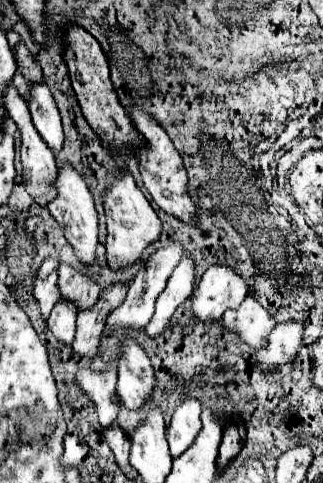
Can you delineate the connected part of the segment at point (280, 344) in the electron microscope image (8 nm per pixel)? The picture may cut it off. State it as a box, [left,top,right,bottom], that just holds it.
[256,323,302,373]

